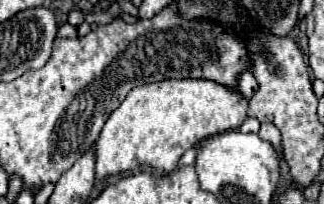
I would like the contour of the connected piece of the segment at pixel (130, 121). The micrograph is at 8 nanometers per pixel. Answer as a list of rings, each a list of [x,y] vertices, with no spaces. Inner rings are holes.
[[[161,80],[133,88],[121,106],[107,118],[95,144],[95,184],[135,166],[173,172],[185,150],[199,140],[237,128],[247,118],[247,100],[237,92],[209,80]]]

